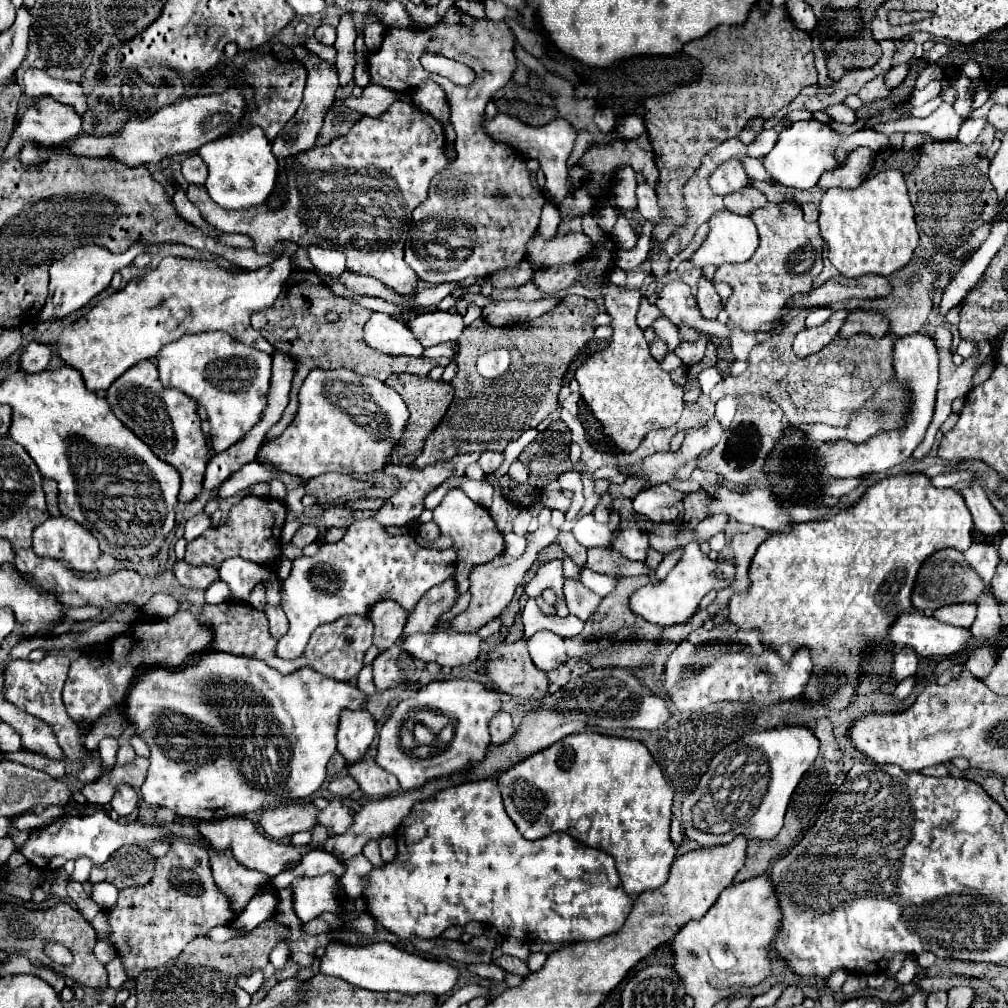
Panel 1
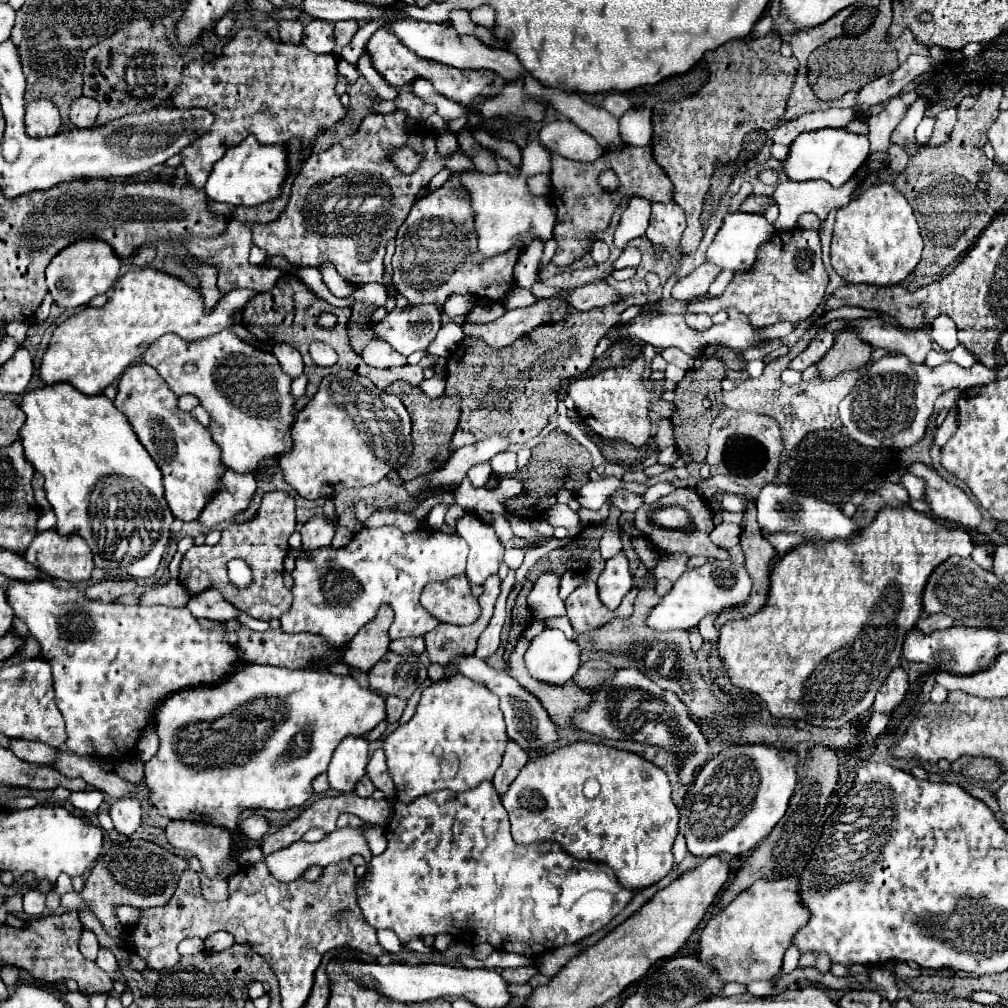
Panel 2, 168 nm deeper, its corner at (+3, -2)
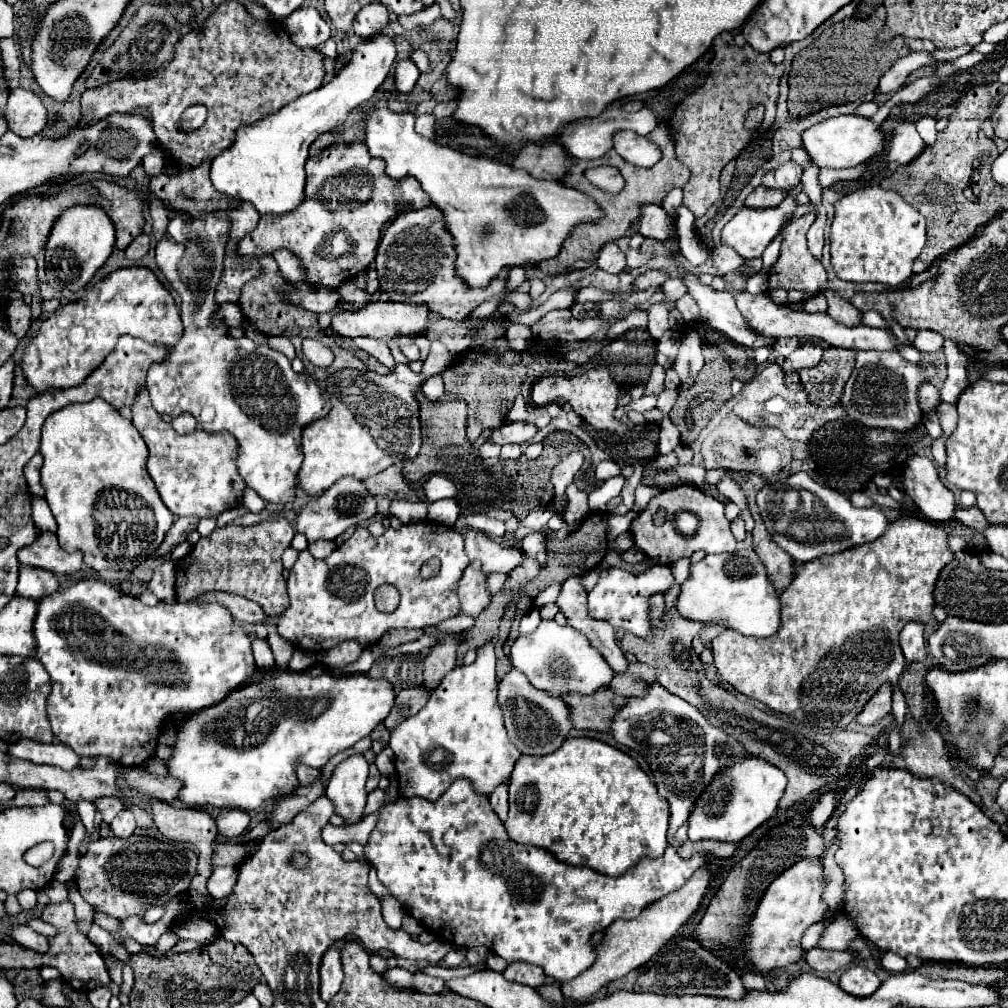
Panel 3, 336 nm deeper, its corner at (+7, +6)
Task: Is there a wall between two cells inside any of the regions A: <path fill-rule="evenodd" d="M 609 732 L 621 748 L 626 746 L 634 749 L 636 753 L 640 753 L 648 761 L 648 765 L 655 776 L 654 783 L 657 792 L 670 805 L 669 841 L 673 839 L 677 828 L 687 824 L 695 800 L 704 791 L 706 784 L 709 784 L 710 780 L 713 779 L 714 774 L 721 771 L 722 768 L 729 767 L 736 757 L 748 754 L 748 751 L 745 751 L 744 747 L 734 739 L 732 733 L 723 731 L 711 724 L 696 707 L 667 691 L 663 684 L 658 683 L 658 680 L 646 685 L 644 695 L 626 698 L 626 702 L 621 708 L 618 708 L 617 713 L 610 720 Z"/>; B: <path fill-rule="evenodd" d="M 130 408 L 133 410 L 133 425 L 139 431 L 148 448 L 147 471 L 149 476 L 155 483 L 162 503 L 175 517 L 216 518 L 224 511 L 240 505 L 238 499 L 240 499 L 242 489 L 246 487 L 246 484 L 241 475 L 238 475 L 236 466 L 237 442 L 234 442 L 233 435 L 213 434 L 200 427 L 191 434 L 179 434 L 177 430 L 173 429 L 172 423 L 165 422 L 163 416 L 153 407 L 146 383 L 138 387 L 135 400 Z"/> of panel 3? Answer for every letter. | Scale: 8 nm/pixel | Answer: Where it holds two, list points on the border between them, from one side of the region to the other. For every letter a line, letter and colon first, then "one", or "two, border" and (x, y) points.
A: one
B: one

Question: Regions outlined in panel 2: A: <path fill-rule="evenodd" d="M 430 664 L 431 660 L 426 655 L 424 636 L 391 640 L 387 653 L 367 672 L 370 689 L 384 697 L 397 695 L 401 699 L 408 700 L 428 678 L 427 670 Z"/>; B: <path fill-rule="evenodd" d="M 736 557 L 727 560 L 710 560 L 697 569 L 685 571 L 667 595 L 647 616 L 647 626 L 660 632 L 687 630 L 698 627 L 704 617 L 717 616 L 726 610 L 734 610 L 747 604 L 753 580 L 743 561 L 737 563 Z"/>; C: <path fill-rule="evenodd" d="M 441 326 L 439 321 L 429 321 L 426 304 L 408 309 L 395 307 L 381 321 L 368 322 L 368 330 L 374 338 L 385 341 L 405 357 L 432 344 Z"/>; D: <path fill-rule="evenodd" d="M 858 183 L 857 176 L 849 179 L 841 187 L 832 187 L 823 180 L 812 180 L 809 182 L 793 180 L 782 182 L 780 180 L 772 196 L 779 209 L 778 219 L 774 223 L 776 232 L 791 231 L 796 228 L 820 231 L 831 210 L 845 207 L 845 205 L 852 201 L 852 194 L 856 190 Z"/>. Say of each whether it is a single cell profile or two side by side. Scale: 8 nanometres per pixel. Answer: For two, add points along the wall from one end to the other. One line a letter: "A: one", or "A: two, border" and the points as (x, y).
A: two, border (388, 650), (397, 654), (419, 654), (425, 652)
B: one
C: one
D: two, border (821, 226), (817, 217), (808, 211), (804, 212), (797, 219), (798, 227)

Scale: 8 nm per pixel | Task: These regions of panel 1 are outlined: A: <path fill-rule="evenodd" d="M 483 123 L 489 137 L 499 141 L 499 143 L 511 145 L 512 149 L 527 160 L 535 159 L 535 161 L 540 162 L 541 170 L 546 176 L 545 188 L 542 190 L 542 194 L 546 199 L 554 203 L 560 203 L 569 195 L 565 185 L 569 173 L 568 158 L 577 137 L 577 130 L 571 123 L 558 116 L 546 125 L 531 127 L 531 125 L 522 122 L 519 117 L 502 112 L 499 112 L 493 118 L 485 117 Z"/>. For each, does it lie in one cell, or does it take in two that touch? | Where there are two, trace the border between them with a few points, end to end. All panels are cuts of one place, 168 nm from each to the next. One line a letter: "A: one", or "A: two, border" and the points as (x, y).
A: one

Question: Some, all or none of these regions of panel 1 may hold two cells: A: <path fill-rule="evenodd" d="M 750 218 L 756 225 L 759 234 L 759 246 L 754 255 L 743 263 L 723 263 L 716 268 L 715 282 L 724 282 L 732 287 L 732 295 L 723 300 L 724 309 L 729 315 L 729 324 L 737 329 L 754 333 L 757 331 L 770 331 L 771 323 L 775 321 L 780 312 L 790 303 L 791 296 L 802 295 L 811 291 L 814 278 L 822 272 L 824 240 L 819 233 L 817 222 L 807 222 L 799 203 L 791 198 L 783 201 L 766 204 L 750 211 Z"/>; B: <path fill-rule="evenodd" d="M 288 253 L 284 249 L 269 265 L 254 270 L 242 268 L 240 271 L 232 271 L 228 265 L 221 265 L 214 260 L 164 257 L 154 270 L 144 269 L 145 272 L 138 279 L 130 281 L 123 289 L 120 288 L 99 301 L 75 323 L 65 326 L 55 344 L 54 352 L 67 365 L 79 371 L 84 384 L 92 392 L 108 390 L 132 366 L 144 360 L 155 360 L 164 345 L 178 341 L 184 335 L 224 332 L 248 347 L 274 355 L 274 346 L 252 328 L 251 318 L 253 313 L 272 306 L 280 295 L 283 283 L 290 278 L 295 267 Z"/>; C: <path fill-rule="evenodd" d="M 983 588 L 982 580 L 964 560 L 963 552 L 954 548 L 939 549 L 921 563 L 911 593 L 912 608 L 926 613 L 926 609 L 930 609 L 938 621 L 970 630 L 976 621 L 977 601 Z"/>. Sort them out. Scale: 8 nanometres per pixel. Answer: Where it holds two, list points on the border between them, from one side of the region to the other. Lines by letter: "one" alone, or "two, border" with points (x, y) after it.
A: one
B: one
C: two, border (976, 602), (962, 601), (944, 604), (931, 613)

